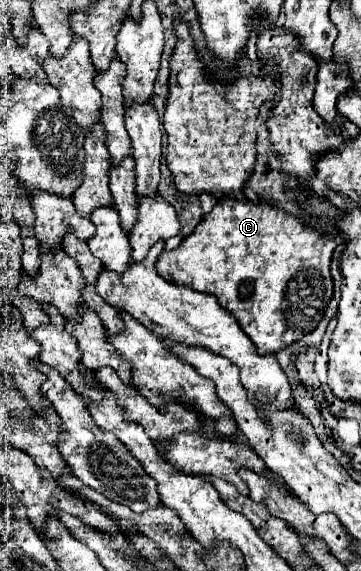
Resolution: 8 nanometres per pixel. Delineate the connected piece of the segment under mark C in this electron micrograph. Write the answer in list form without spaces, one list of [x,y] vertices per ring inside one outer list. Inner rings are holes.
[[[225,196],[217,200],[209,214],[203,216],[191,236],[187,236],[175,250],[159,256],[157,272],[171,284],[181,284],[215,296],[219,306],[235,316],[241,330],[253,340],[257,352],[263,356],[283,350],[319,324],[333,294],[333,280],[329,274],[331,254],[341,242],[341,236],[315,230],[313,226],[303,224],[297,216],[263,200],[255,204],[247,198]]]

